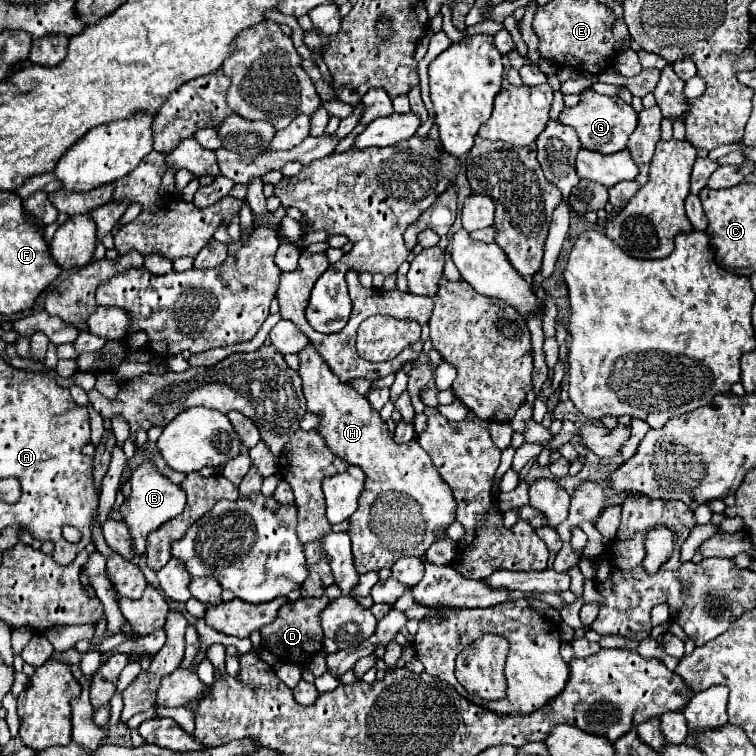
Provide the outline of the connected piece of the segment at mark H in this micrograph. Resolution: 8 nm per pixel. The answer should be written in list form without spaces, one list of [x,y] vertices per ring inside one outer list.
[[[307,345],[299,353],[299,361],[301,361],[299,375],[303,379],[307,411],[319,415],[321,419],[315,431],[323,435],[331,453],[335,453],[349,465],[361,467],[365,473],[365,487],[363,493],[359,495],[359,509],[349,517],[349,531],[347,531],[347,535],[351,537],[357,573],[363,575],[367,571],[381,571],[383,567],[391,567],[395,559],[399,559],[401,555],[421,557],[431,543],[445,537],[445,527],[455,521],[455,499],[451,489],[447,487],[447,483],[443,483],[423,447],[419,447],[415,439],[411,443],[397,445],[379,411],[375,411],[367,401],[367,397],[359,395],[349,383],[341,383],[313,345]]]

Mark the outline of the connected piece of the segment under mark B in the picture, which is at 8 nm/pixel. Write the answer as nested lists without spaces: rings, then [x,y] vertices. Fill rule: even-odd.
[[[143,461],[131,475],[131,497],[127,503],[121,505],[121,519],[127,523],[133,541],[135,541],[135,551],[137,555],[145,553],[147,549],[147,537],[149,533],[153,533],[157,527],[161,527],[163,523],[171,521],[173,517],[177,517],[183,509],[185,509],[185,491],[171,483],[157,467],[153,461]]]

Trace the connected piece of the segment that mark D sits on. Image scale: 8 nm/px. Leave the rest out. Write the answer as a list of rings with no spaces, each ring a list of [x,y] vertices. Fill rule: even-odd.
[[[303,597],[299,601],[287,603],[285,609],[279,611],[277,619],[261,627],[261,647],[267,647],[269,653],[273,653],[281,661],[289,661],[295,665],[305,665],[309,659],[313,659],[323,649],[323,631],[319,629],[319,613],[327,607],[329,597]]]

